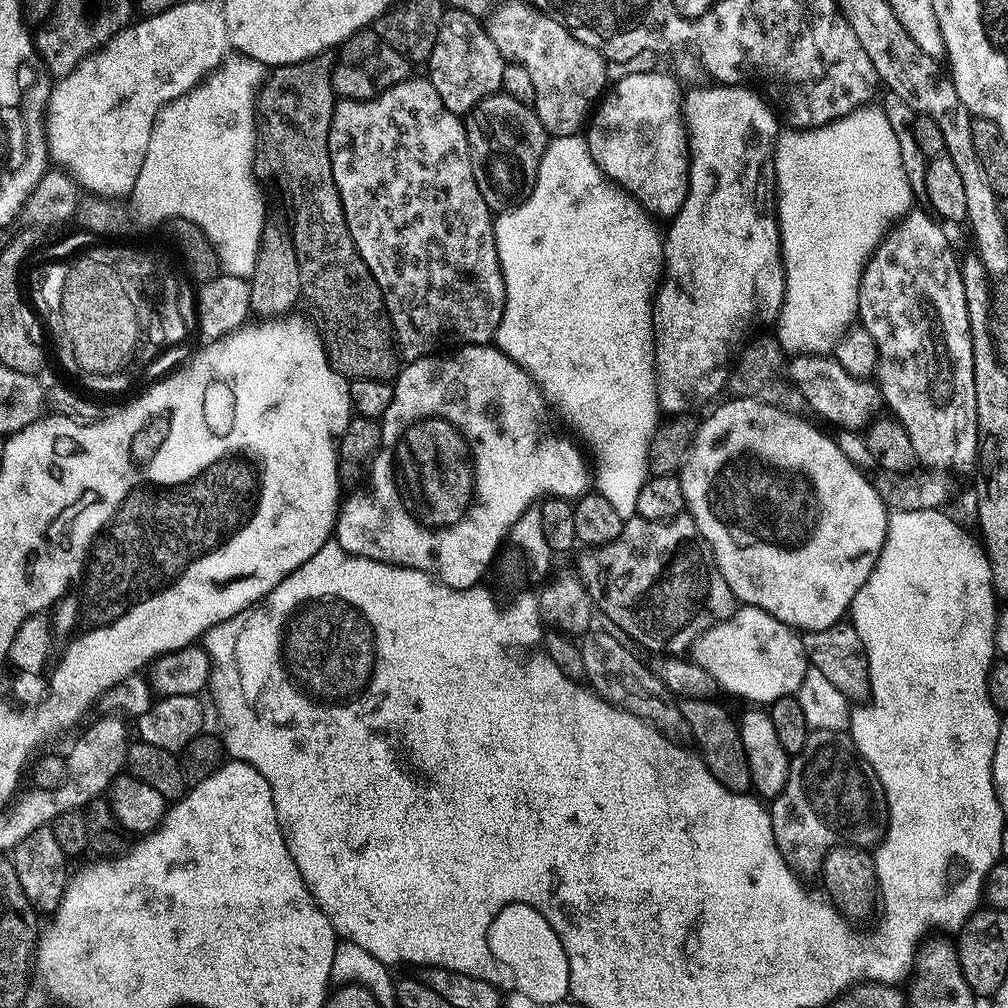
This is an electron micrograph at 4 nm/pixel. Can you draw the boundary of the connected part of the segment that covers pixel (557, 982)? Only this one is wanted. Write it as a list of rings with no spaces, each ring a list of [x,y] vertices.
[[[511,903],[510,906],[503,907],[499,911],[492,925],[494,925],[492,948],[498,958],[502,958],[504,962],[508,962],[514,968],[517,991],[529,995],[541,1006],[556,1004],[569,997],[571,993],[571,961],[566,958],[564,946],[558,946],[562,939],[552,932],[551,926],[540,911],[535,910],[528,903]]]

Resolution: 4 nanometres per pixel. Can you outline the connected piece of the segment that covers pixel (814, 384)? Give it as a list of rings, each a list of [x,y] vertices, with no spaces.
[[[800,354],[793,360],[796,361],[793,364],[791,361],[788,368],[791,381],[803,393],[807,407],[812,407],[822,419],[832,424],[844,423],[840,425],[848,430],[864,430],[877,419],[875,416],[880,408],[882,412],[885,407],[884,397],[871,379],[860,380],[851,376],[836,359]]]

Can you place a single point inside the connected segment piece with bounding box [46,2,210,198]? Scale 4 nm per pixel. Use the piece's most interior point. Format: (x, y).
(100, 116)

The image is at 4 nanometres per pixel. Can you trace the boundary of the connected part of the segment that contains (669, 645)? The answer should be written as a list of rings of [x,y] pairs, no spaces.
[[[681,514],[672,520],[647,520],[641,516],[631,516],[629,520],[624,521],[622,526],[622,534],[618,534],[618,538],[614,538],[614,542],[606,542],[597,548],[588,546],[583,549],[584,553],[577,562],[575,571],[578,573],[580,581],[584,583],[584,588],[588,592],[588,597],[597,609],[604,611],[604,616],[616,628],[621,628],[626,635],[632,640],[637,640],[644,648],[649,648],[652,652],[664,652],[660,654],[684,654],[691,649],[692,643],[696,637],[701,636],[707,628],[712,628],[719,624],[721,620],[728,620],[732,617],[732,613],[738,607],[736,595],[730,590],[730,586],[726,582],[726,578],[718,570],[716,565],[716,555],[710,550],[710,546],[702,538],[702,534],[698,530],[698,526],[694,522],[694,518],[687,514]]]

